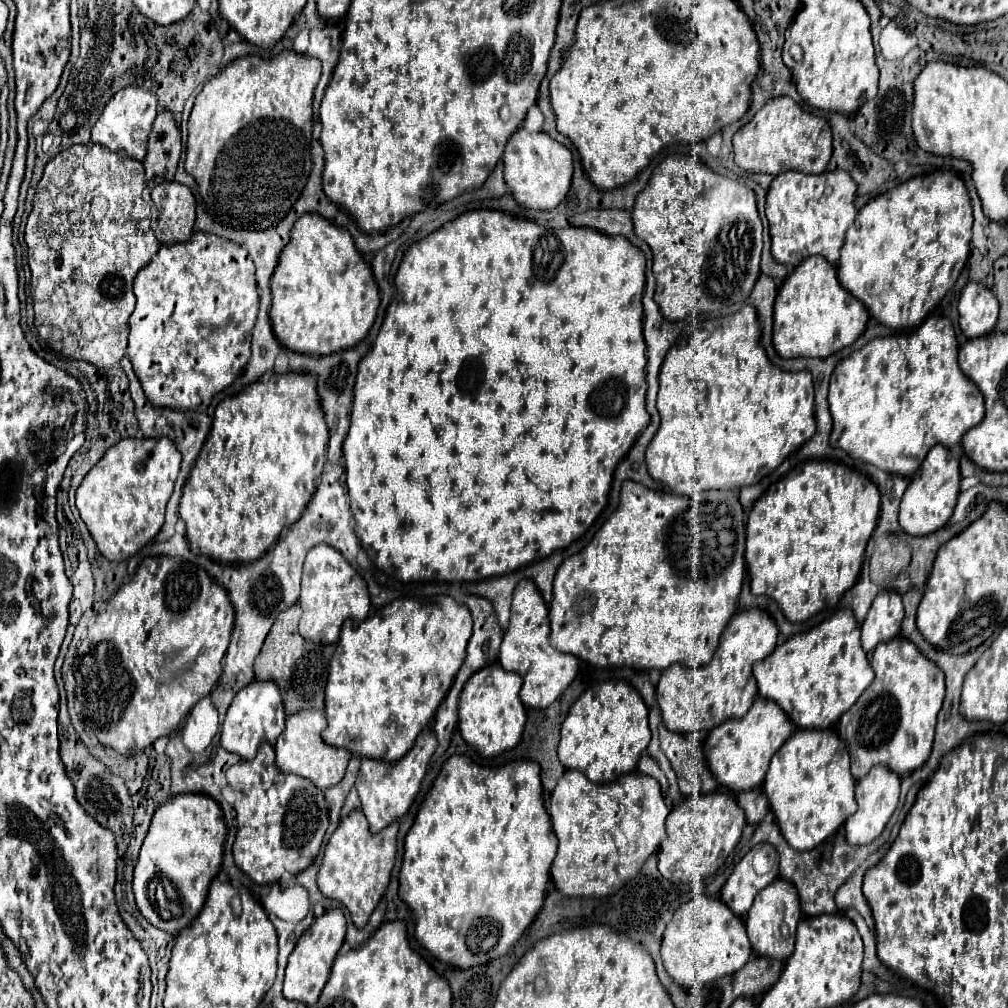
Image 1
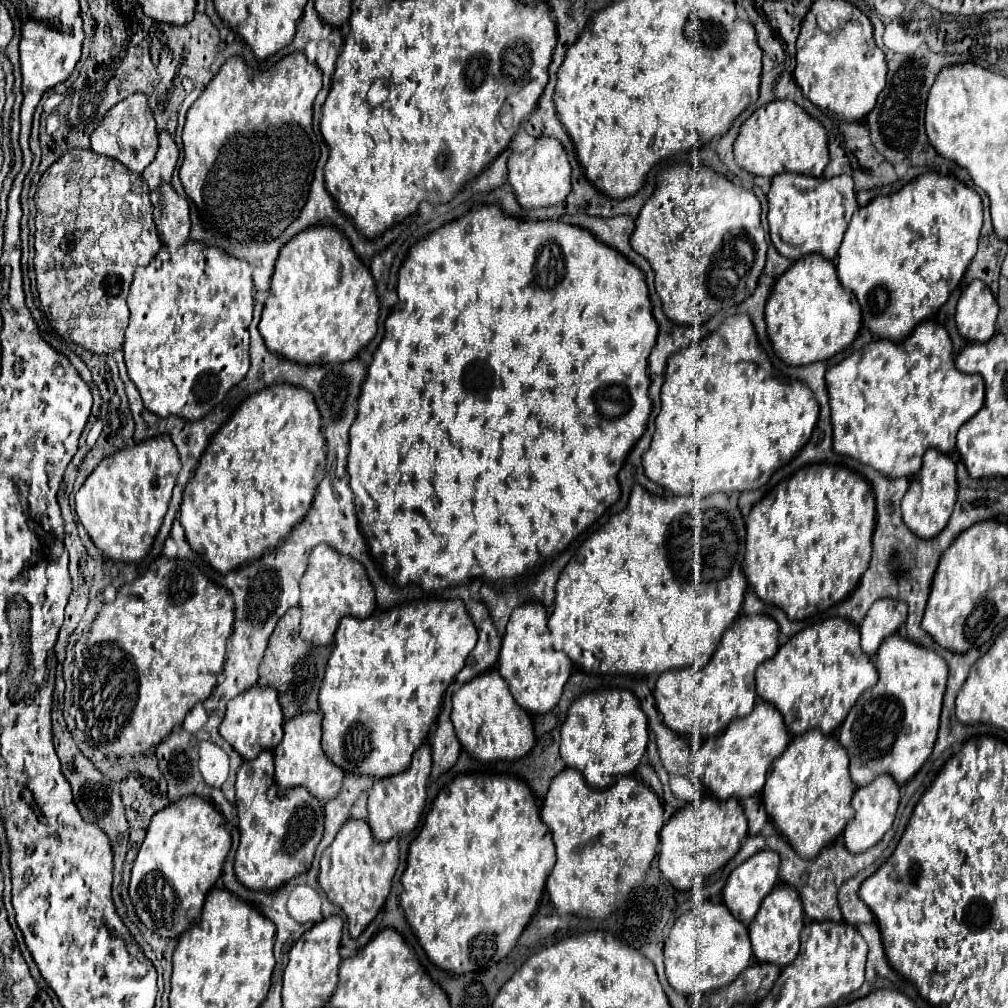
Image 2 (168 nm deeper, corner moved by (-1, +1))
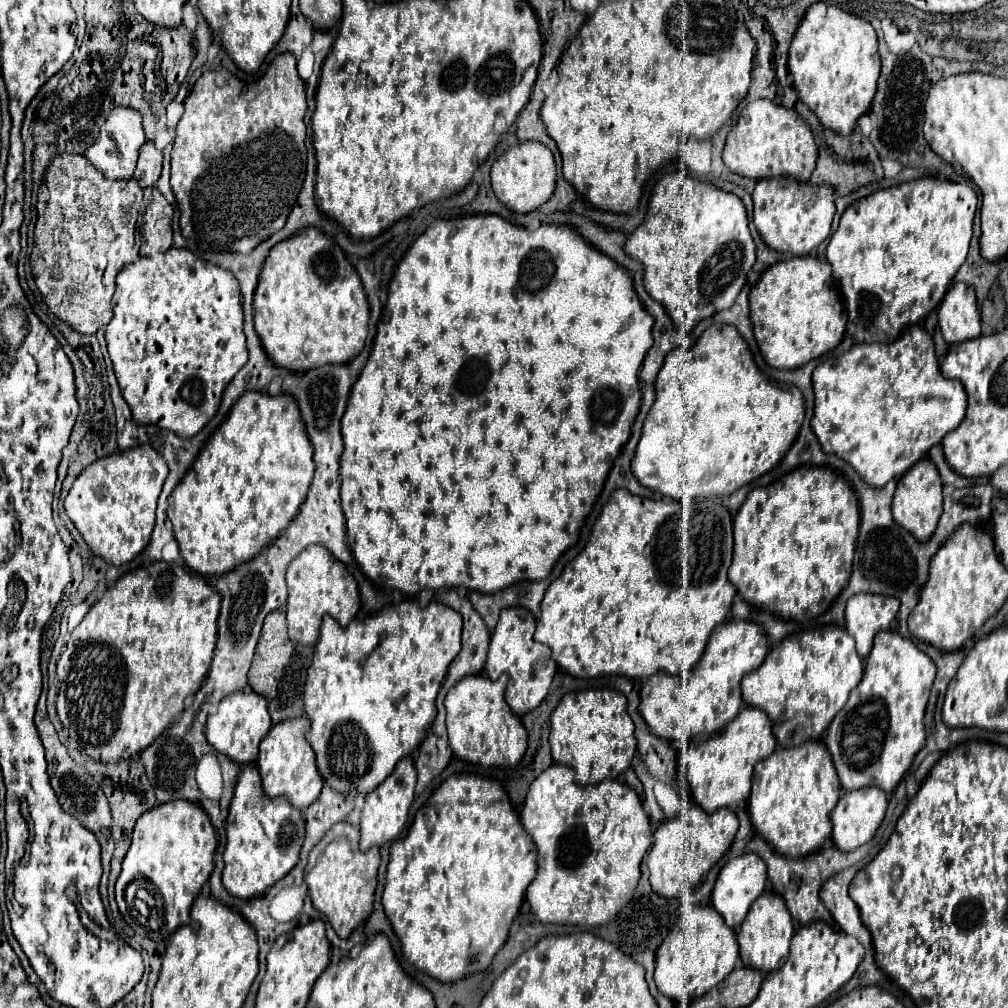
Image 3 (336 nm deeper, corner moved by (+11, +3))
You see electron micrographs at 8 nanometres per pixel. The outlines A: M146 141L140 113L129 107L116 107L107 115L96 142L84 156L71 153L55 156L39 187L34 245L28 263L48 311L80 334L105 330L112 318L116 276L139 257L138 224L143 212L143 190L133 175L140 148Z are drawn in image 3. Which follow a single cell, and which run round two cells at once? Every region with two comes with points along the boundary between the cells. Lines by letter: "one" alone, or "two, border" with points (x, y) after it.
A: two, border (84, 156), (96, 169), (100, 170), (110, 179), (127, 180), (132, 178)

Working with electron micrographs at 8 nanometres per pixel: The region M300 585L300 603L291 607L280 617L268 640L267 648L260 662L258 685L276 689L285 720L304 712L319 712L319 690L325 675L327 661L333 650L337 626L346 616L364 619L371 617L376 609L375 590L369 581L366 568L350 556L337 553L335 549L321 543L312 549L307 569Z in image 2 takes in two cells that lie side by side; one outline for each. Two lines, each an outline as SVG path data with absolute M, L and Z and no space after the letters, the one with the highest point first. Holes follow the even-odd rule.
M325 543L316 545L310 552L307 569L299 585L299 606L302 609L300 635L304 641L314 645L332 646L342 618L351 616L364 619L377 611L375 590L366 568L359 561L337 553Z
M291 607L280 617L260 662L258 685L276 689L285 720L304 712L319 712L319 690L332 646L317 646L300 635L302 609Z

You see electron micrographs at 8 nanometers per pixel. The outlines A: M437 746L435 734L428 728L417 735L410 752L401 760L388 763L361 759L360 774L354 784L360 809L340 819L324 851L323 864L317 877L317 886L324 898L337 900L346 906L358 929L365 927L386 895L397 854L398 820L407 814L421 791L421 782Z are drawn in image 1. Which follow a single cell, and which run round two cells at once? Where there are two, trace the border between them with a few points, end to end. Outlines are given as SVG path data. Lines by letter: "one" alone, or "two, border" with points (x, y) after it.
A: two, border (361, 808), (368, 822), (368, 829), (374, 834), (394, 820), (397, 821)

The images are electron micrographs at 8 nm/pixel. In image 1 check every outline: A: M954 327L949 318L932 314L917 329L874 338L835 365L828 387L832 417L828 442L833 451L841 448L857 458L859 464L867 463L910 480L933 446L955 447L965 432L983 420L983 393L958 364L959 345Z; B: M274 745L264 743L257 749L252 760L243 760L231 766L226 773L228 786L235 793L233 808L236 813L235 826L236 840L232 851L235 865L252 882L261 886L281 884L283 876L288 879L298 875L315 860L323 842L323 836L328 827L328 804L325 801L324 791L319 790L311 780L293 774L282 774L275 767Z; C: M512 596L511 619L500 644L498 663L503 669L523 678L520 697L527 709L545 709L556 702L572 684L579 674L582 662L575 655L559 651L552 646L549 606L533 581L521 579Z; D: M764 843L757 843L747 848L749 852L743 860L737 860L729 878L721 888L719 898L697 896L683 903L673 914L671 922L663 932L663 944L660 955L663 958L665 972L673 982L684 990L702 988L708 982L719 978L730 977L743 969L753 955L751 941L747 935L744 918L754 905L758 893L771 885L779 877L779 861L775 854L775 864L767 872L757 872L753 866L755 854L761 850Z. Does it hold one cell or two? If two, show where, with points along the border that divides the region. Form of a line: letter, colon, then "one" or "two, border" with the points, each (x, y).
A: one
B: one
C: one
D: two, border (719, 897), (732, 913), (743, 918)

